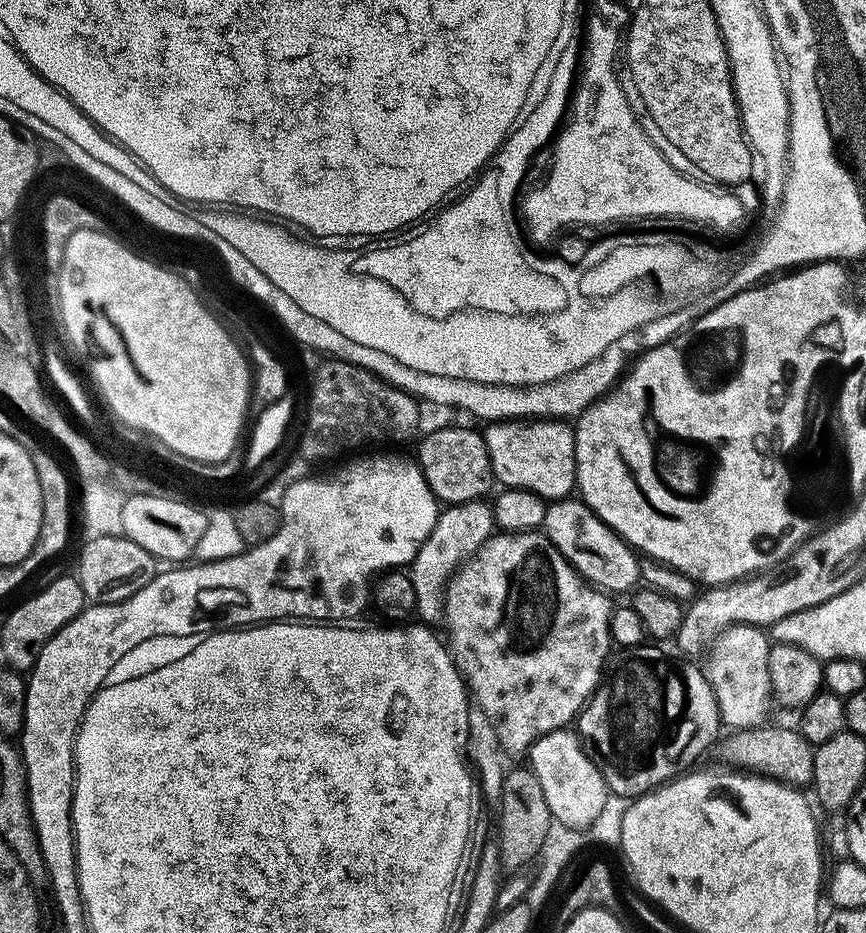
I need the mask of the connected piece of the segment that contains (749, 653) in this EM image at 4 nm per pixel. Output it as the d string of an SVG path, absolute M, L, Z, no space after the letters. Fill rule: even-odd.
M734 624L717 637L707 657L706 673L717 698L720 719L729 729L759 728L774 705L770 672L770 637L763 627Z

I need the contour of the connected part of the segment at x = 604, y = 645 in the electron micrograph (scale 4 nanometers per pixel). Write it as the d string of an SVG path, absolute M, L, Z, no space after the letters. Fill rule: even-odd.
M536 530L520 533L500 532L490 536L487 542L479 549L467 564L456 572L448 584L444 599L445 625L450 632L450 648L453 659L465 678L465 683L474 697L475 703L484 709L484 713L494 722L500 735L504 751L509 754L527 753L536 740L550 734L559 728L567 728L579 716L592 692L600 685L605 675L604 663L608 660L608 651L614 648L612 642L612 613L614 604L611 604L609 593L600 591L584 580L568 564L566 558L559 553L550 538Z

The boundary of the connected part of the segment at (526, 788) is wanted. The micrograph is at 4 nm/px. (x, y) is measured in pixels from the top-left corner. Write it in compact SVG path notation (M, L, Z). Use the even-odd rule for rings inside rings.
M523 767L509 769L503 780L502 795L496 810L498 826L494 843L499 848L500 867L508 874L521 871L528 860L534 860L539 855L548 828L554 823L537 776L529 767Z

